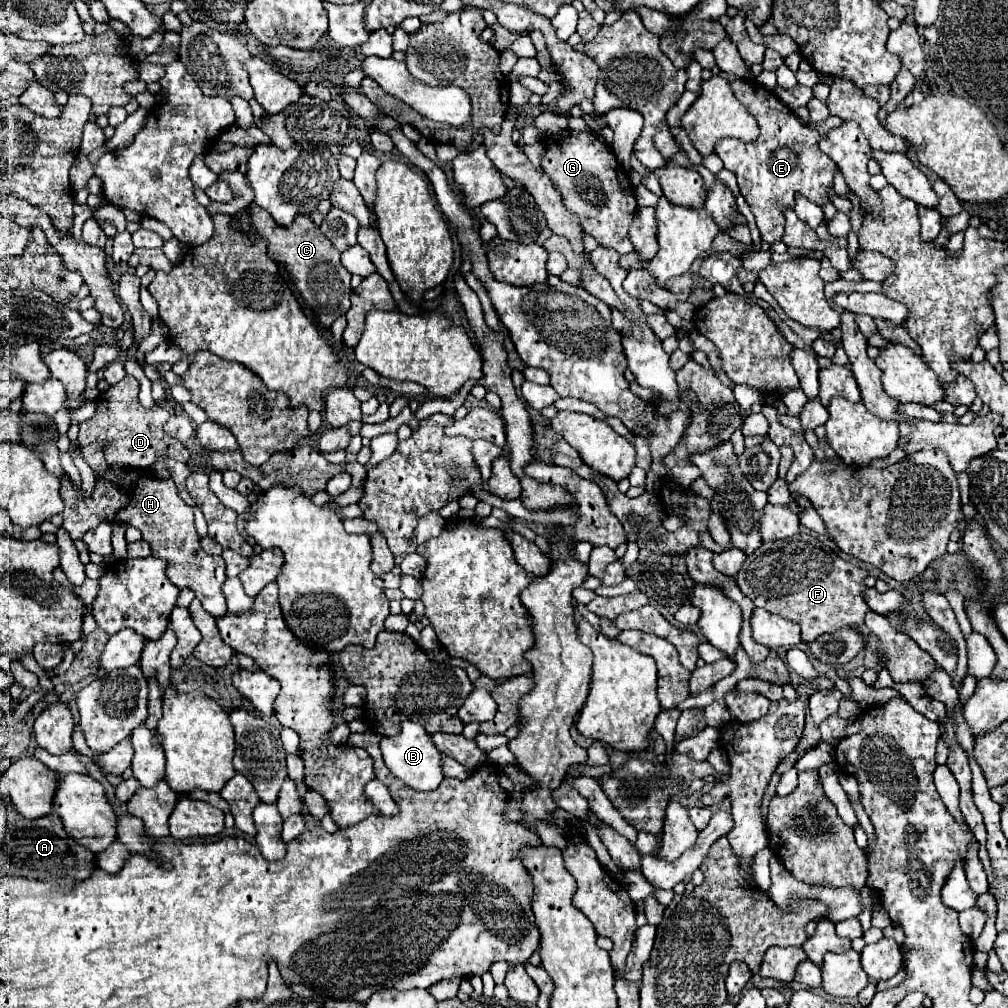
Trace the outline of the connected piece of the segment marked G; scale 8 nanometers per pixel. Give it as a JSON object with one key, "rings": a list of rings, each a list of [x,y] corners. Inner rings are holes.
{"rings":[[[568,128],[558,134],[544,136],[542,144],[542,170],[552,178],[552,182],[560,190],[564,206],[580,218],[584,232],[596,238],[600,246],[612,248],[618,254],[632,252],[634,248],[628,240],[628,228],[636,210],[634,186],[624,166],[620,166],[620,162],[614,158],[610,146],[596,138],[594,132],[574,132]]]}

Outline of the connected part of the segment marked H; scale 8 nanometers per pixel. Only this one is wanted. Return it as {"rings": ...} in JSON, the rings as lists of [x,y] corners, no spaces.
{"rings":[[[92,442],[88,446],[78,446],[80,454],[96,474],[96,484],[90,498],[70,482],[62,478],[62,500],[64,500],[64,528],[72,540],[80,540],[86,530],[96,528],[100,522],[124,522],[132,524],[142,532],[142,540],[152,546],[152,556],[168,562],[166,576],[178,588],[190,588],[202,602],[204,610],[212,616],[224,616],[226,598],[222,594],[222,584],[226,580],[222,556],[210,556],[202,550],[200,538],[194,528],[194,512],[176,492],[172,478],[156,478],[150,470],[120,468],[118,464],[108,464],[104,460],[104,448],[112,442]]]}

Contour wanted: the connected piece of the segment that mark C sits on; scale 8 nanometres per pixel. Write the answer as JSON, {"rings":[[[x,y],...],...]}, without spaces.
{"rings":[[[250,206],[244,212],[250,216],[250,228],[270,244],[268,256],[274,262],[280,260],[286,266],[304,302],[316,310],[320,324],[326,328],[332,326],[332,322],[350,308],[350,294],[352,294],[350,286],[352,274],[344,270],[340,262],[340,252],[336,252],[332,242],[324,238],[320,228],[312,222],[310,214],[300,214],[300,218],[296,218],[292,226],[276,226],[276,222],[272,222],[272,216],[266,210],[260,210],[258,206]]]}

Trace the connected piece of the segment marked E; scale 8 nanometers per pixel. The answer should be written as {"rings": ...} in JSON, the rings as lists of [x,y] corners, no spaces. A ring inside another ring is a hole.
{"rings":[[[732,80],[730,82],[734,96],[758,120],[760,136],[756,142],[740,142],[735,138],[723,138],[716,142],[716,154],[722,158],[724,168],[732,170],[738,178],[738,188],[744,200],[748,202],[758,230],[768,244],[782,240],[784,234],[784,208],[794,208],[794,196],[802,194],[808,200],[822,204],[828,200],[826,188],[834,180],[836,162],[828,158],[820,148],[820,132],[808,128],[788,106],[784,106],[776,94],[762,84],[752,80]]]}

